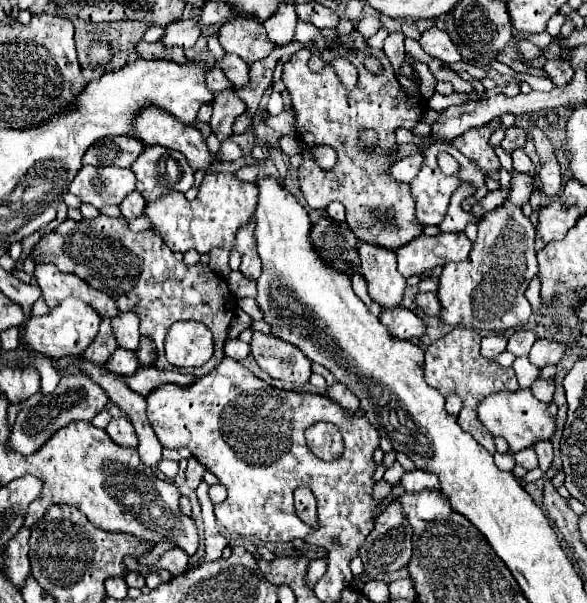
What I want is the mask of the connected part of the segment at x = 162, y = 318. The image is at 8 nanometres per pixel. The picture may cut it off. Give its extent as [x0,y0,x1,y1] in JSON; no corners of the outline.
[33,214,235,376]

